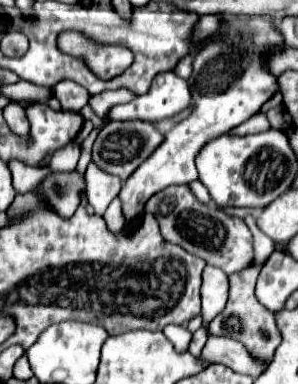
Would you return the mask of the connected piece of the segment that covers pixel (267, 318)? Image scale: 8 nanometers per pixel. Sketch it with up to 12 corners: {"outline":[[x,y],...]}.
{"outline":[[259,267],[229,277],[227,307],[209,331],[241,341],[259,361],[281,343],[255,297]]}

